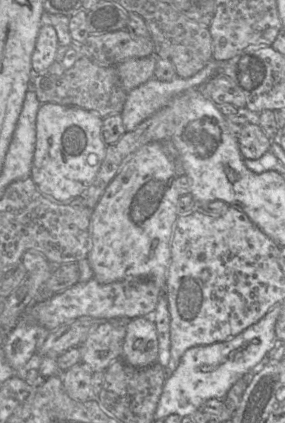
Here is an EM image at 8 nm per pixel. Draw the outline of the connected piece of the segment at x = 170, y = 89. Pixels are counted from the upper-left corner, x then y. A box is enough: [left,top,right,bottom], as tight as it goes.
[121,58,225,131]

